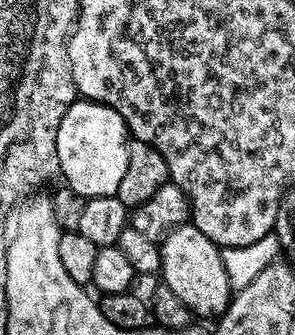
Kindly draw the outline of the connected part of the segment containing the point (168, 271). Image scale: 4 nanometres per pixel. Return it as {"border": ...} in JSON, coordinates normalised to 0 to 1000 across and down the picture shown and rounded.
{"border":[[[647,666],[600,672],[553,699],[539,722],[546,785],[539,824],[556,830],[563,857],[631,904],[631,916],[668,949],[742,949],[769,925],[793,866],[769,839],[766,800],[753,785],[749,740],[725,728],[671,678]]]}

